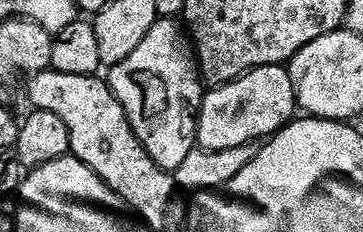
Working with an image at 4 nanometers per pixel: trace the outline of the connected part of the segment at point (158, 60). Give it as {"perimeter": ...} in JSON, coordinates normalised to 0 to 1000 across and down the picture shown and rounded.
{"perimeter":[[[435,78],[430,108],[383,177],[383,211],[298,310],[300,379],[322,409],[369,539],[399,530],[394,612],[427,642],[433,707],[485,741],[543,612],[543,487],[554,474],[559,345],[526,172],[496,95]]]}

